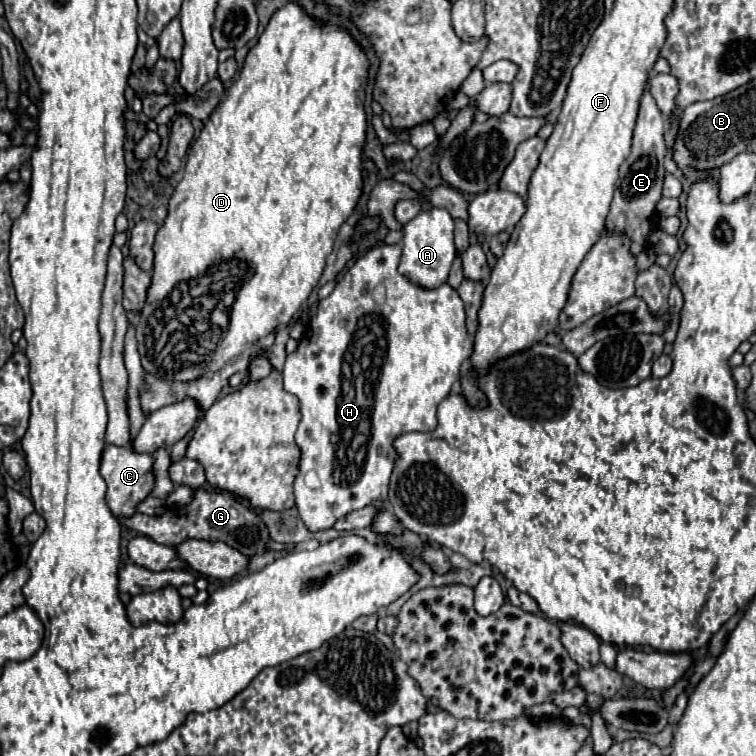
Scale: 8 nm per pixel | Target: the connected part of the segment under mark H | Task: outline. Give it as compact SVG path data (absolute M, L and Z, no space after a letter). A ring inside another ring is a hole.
M394 244L394 246L376 246L376 248L368 250L362 258L358 258L354 262L354 266L348 268L348 272L342 276L342 280L338 280L338 284L330 292L330 296L326 296L318 304L318 310L312 316L296 352L286 356L286 364L284 364L284 370L282 370L284 390L298 396L300 412L302 412L302 420L300 420L300 426L298 426L298 432L296 432L296 444L302 450L302 458L300 458L300 474L294 482L294 496L296 496L298 514L300 514L302 522L308 526L308 530L312 530L312 532L332 528L340 518L344 518L344 514L360 510L360 508L372 504L374 500L386 500L390 474L392 474L392 468L394 468L396 458L398 458L392 442L406 432L414 432L414 430L430 432L430 430L436 428L436 424L438 424L436 422L436 408L452 392L452 386L460 380L462 364L472 354L472 338L466 334L464 302L460 300L458 292L452 290L448 284L442 284L434 290L426 290L426 288L412 284L408 278L398 274L401 254L400 245Z

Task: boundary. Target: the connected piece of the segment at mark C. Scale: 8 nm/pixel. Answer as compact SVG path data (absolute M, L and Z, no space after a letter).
M112 444L104 446L104 454L100 460L100 474L108 486L108 494L106 494L108 508L116 518L132 516L136 512L136 504L150 494L154 486L152 464L154 464L154 458L150 454L134 452L130 446L112 446Z

